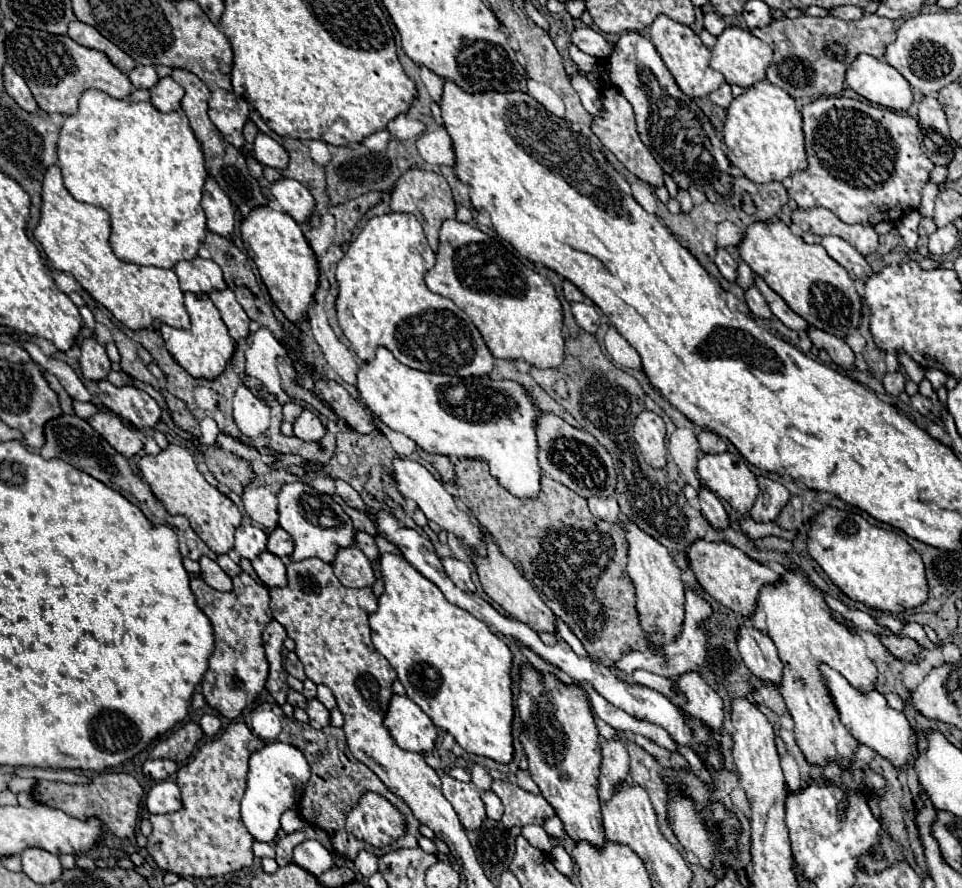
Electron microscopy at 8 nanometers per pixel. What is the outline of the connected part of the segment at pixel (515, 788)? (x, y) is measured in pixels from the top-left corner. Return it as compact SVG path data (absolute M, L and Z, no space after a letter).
M497 779L493 781L491 789L499 795L499 799L505 805L505 813L501 819L505 827L513 827L513 825L525 827L529 823L543 825L549 817L555 815L555 809L545 801L543 795L529 793L515 783Z

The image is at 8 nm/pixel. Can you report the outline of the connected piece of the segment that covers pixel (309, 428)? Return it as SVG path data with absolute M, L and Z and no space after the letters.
M305 409L299 415L299 419L293 423L293 427L295 427L295 435L303 441L319 441L327 431L323 421L319 419L319 415L315 415L309 409Z

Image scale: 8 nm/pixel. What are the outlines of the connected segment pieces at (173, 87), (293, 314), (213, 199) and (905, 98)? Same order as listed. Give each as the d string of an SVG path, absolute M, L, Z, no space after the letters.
M163 77L151 89L151 103L163 113L177 111L181 107L183 93L185 91L183 91L183 87L179 83L175 83L171 77Z
M259 205L253 207L241 221L241 239L275 305L293 323L307 317L307 305L313 301L313 293L319 283L319 269L315 257L311 257L311 247L307 241L303 241L303 231L299 229L297 221L289 213L271 209L271 205Z
M209 175L203 187L203 201L201 201L205 215L207 215L207 229L213 233L219 233L223 237L229 237L233 233L233 205L227 193L217 185L217 181Z
M859 55L847 69L845 81L867 101L893 111L907 111L913 103L907 79L895 67L871 55Z

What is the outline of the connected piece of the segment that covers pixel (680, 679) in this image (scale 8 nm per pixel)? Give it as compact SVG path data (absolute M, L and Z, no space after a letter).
M687 671L675 677L677 689L685 695L685 711L691 713L691 717L703 717L715 733L719 733L723 723L723 701L721 697L699 677L697 671Z

